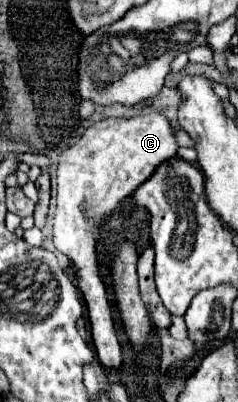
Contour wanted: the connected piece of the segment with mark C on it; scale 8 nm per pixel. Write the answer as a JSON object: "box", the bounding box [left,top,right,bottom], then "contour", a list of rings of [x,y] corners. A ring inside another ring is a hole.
{"box":[53,111,177,367],"contour":[[[153,111],[131,119],[103,119],[91,125],[75,147],[69,147],[59,157],[57,165],[57,209],[53,219],[53,243],[65,253],[77,275],[77,287],[87,305],[91,325],[91,339],[97,359],[103,367],[121,365],[121,345],[115,333],[107,289],[99,275],[97,265],[97,231],[103,219],[117,209],[151,173],[177,153],[177,141],[169,121]]]}

